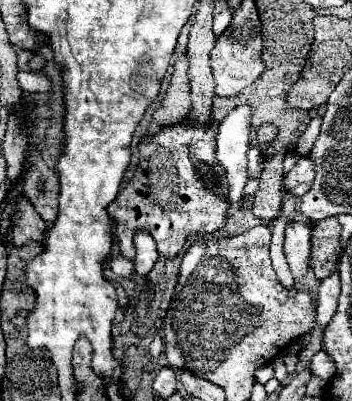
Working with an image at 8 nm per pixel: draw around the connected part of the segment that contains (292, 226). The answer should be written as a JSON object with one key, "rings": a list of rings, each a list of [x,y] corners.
{"rings":[[[291,221],[285,229],[285,257],[295,281],[301,281],[311,267],[311,225]]]}

